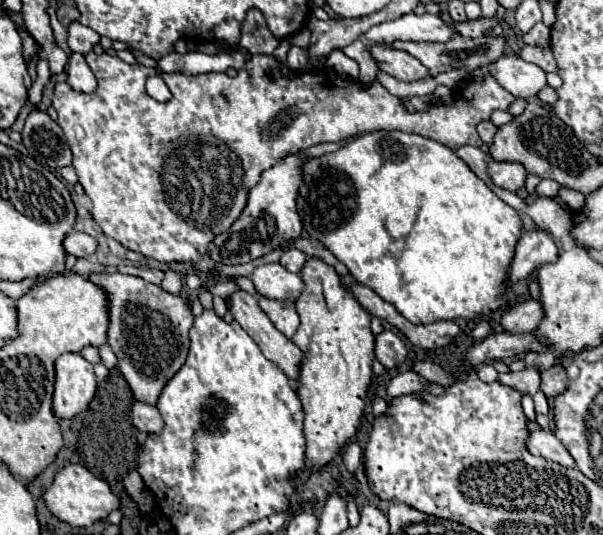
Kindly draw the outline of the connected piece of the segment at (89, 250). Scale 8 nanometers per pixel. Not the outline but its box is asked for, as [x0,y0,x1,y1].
[64,231,98,257]

